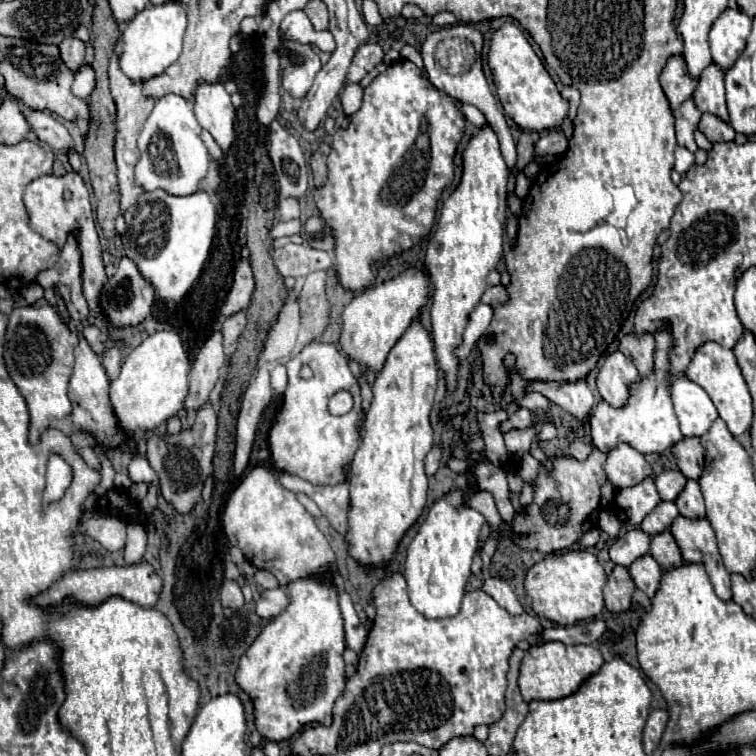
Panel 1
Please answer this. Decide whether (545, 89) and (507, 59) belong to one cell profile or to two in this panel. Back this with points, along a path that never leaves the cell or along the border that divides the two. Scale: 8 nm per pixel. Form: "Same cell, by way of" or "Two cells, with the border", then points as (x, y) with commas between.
Same cell, by way of (530, 81)

